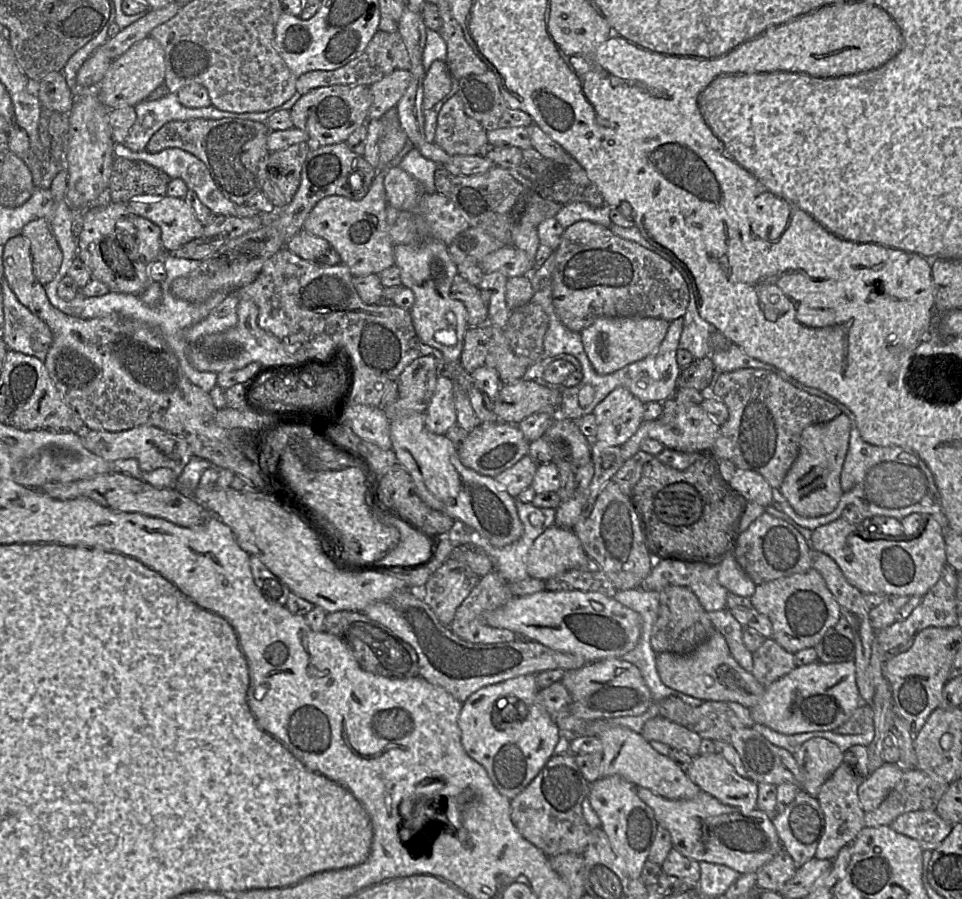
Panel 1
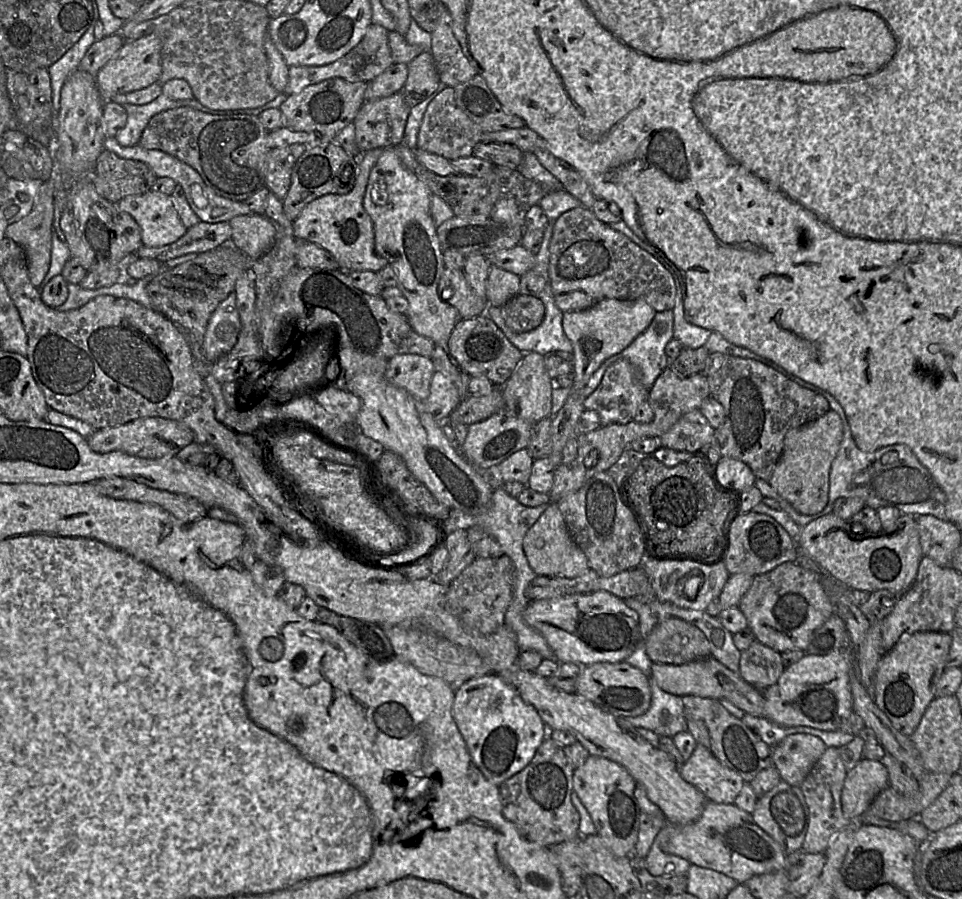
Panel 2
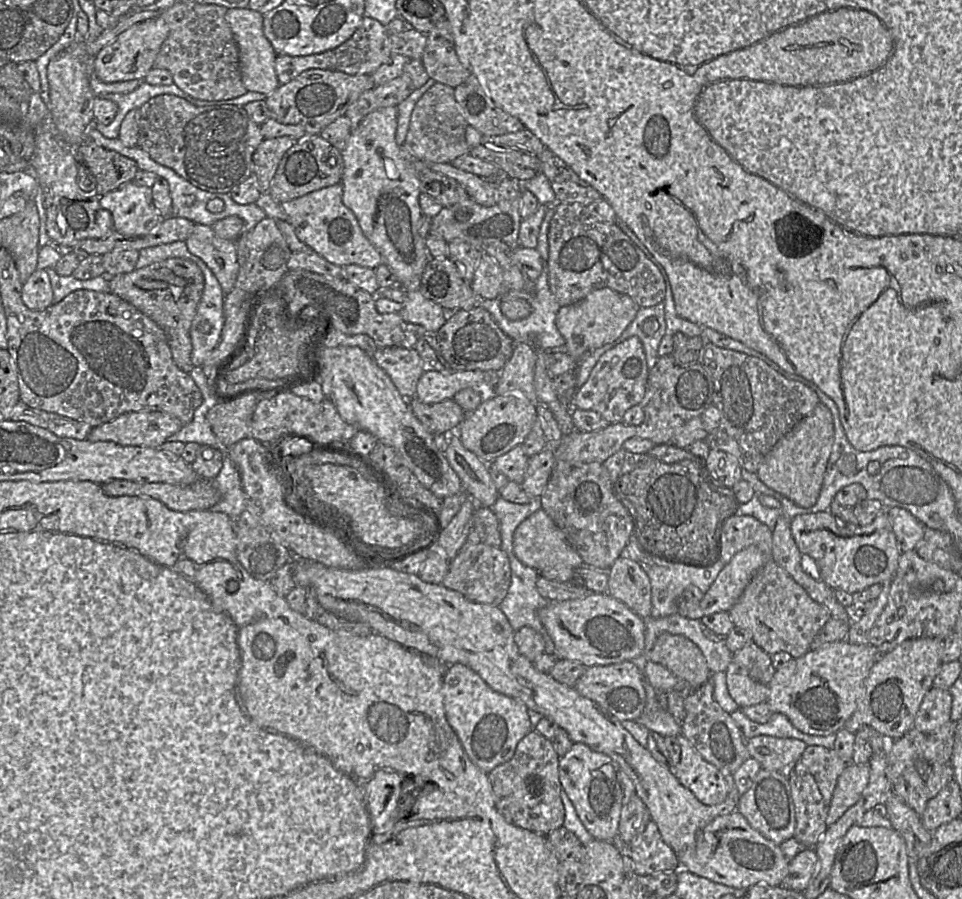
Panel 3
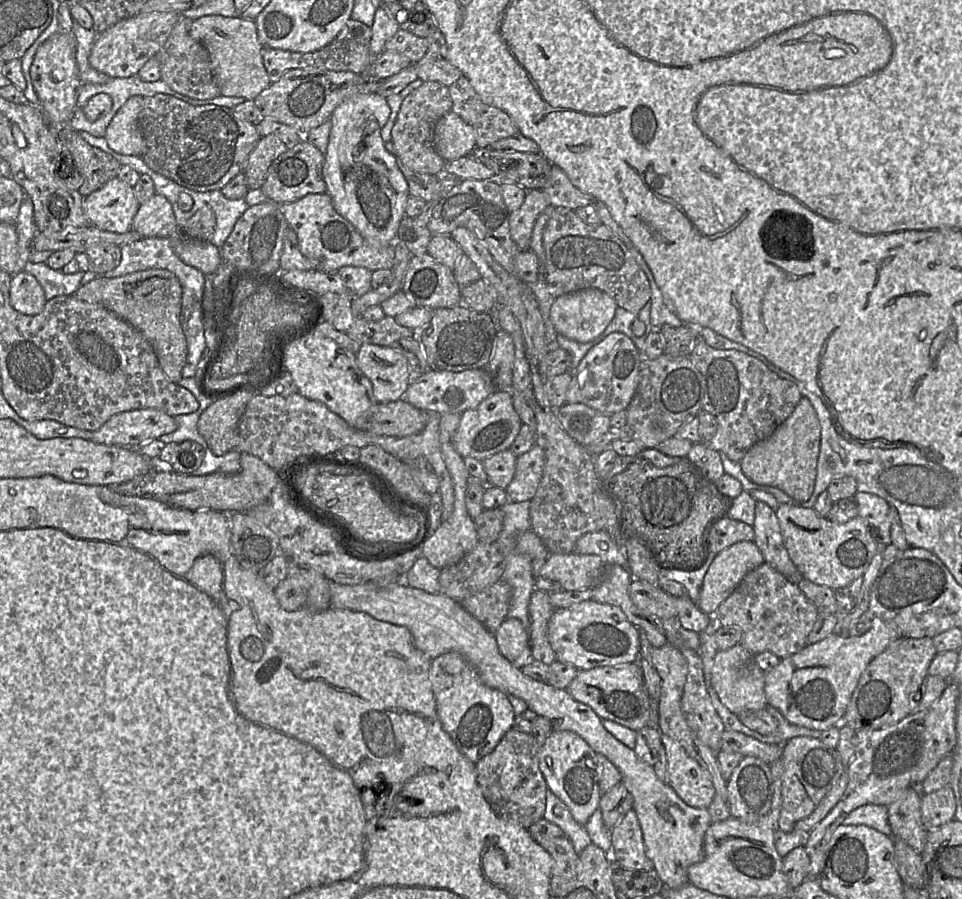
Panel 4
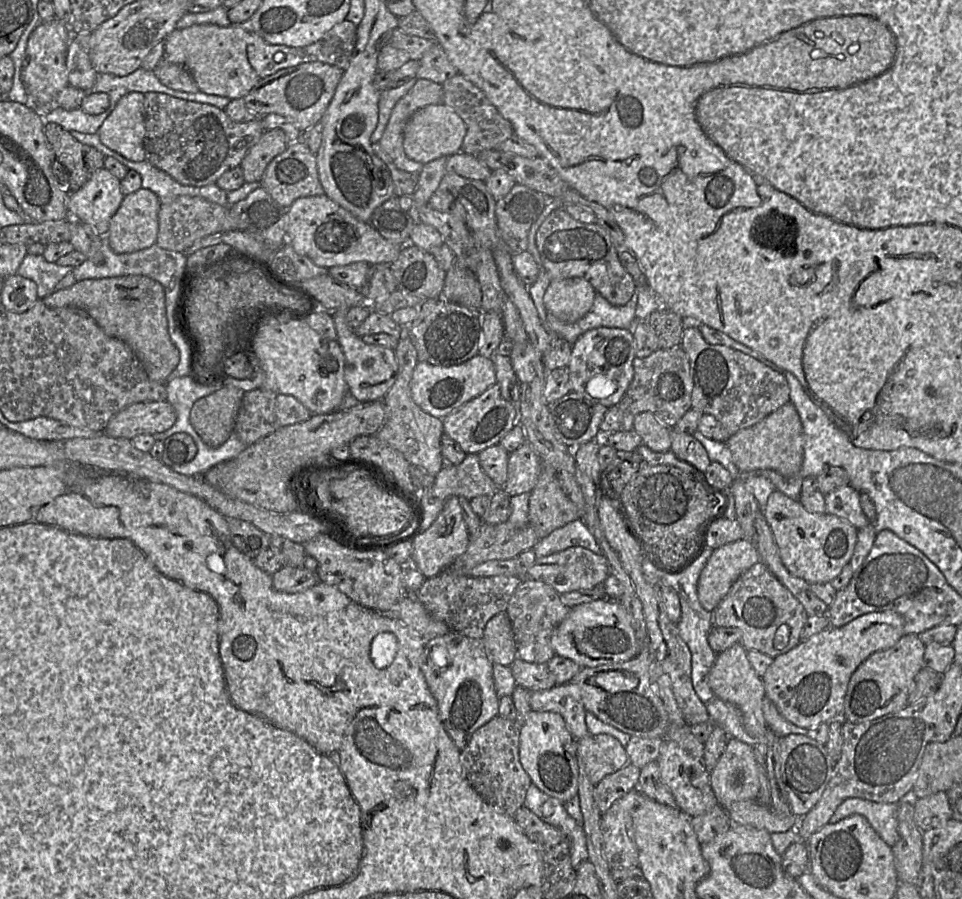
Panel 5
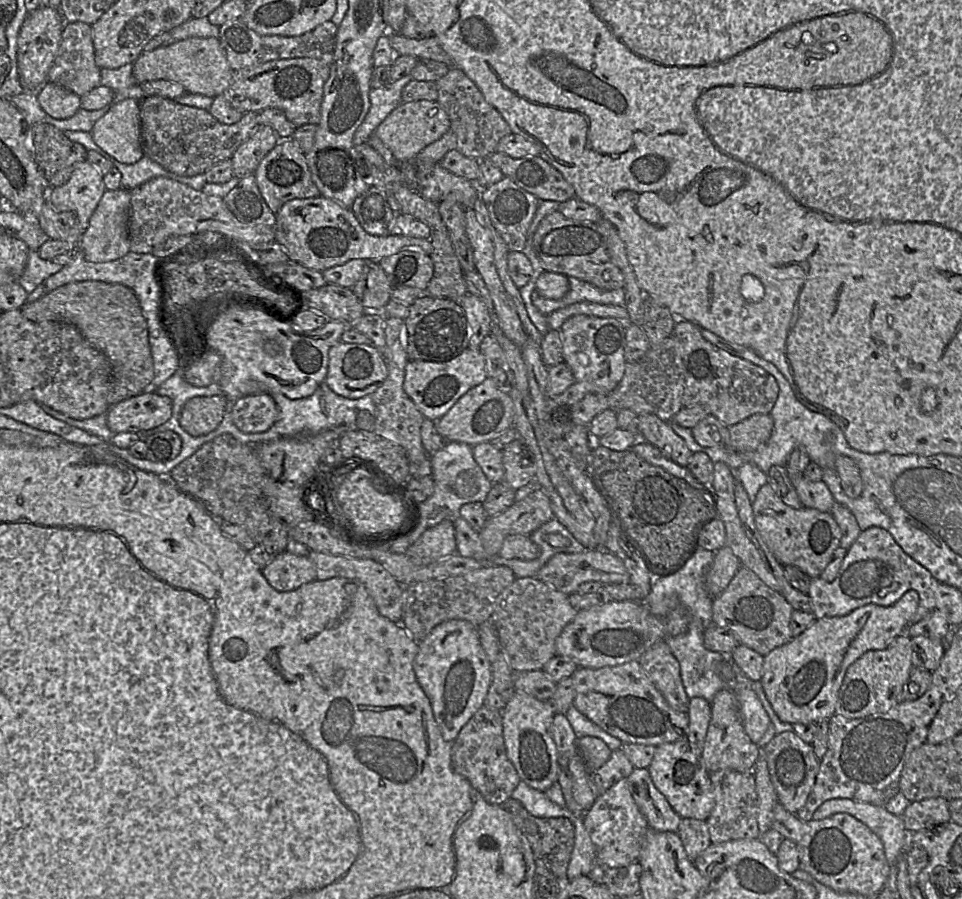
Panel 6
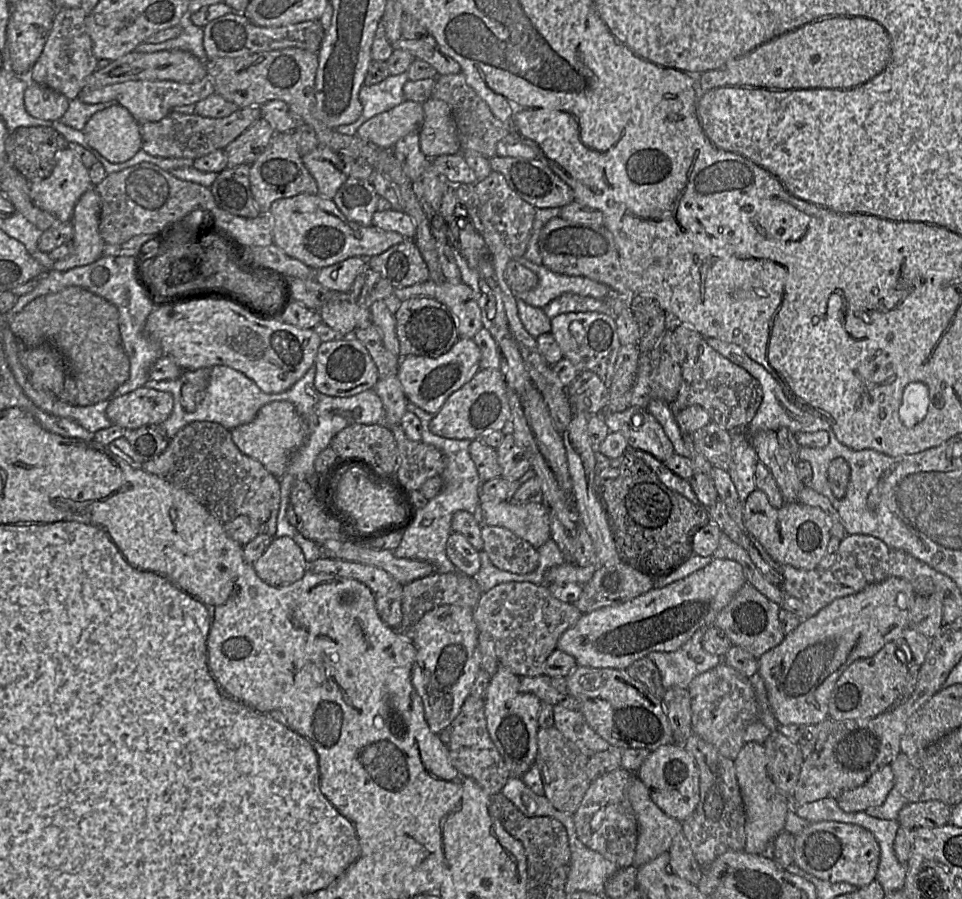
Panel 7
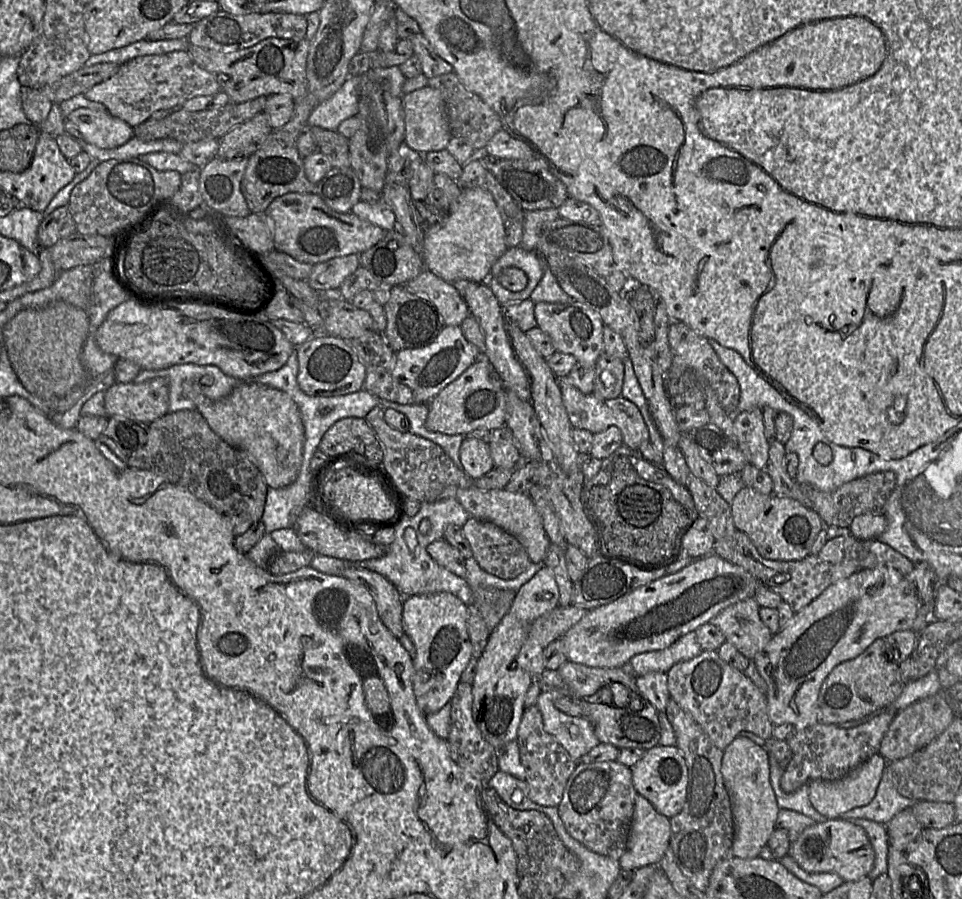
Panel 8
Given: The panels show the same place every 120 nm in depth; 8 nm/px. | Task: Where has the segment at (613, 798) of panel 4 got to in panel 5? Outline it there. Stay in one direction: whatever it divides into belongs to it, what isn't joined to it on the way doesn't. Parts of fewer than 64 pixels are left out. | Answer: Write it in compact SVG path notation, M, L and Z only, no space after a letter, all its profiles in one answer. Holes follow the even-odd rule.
M628 762L618 771L607 775L594 786L594 800L600 814L605 813L612 804L636 788L641 768Z

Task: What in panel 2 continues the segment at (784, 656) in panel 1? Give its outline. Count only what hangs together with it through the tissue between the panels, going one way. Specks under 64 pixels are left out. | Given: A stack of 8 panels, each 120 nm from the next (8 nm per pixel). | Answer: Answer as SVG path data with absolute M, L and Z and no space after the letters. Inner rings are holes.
M754 640L749 648L741 652L738 674L764 691L777 682L784 669L780 652Z

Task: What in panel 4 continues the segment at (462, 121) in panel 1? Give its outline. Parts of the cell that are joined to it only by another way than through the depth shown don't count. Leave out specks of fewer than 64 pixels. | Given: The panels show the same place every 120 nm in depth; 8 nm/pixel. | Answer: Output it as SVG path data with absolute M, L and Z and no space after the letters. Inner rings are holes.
M424 81L405 97L391 131L394 155L403 166L414 172L431 175L443 171L446 161L436 152L432 136L436 122L451 110L449 88L440 82Z

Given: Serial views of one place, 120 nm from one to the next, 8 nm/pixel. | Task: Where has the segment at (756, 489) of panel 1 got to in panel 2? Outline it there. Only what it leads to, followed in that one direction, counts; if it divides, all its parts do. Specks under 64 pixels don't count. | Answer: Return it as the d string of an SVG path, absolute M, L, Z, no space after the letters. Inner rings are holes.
M723 456L714 466L714 477L721 487L737 493L754 486L757 479L744 462Z

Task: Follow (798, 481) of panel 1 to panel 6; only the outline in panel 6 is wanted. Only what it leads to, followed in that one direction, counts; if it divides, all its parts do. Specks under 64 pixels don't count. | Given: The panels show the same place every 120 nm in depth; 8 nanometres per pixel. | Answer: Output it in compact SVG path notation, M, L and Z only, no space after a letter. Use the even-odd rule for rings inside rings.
M755 414L729 426L728 446L736 451L754 451L771 437L774 421L770 414Z

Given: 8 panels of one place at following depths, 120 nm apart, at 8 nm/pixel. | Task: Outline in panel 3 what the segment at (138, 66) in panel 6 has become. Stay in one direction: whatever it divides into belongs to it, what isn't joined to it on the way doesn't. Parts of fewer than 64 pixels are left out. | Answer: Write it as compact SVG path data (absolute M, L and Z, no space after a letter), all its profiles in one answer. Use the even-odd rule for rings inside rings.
M249 8L229 9L225 17L239 48L240 71L245 88L248 92L270 95L280 86L280 83L275 71L277 53L264 34L263 14Z

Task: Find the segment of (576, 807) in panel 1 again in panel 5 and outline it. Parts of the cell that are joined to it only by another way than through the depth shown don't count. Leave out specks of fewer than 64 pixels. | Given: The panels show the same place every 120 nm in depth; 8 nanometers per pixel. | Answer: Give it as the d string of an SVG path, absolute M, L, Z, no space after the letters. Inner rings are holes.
M496 716L477 729L460 752L465 775L474 790L494 809L511 817L524 807L527 790L532 784L520 763L519 736L519 722Z

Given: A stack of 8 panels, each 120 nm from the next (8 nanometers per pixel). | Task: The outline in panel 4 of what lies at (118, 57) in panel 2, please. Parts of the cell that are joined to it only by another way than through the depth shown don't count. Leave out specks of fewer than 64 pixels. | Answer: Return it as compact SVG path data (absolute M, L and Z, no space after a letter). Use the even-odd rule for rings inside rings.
M177 12L138 13L98 33L89 55L90 65L110 78L138 75L152 57L157 56L179 20Z

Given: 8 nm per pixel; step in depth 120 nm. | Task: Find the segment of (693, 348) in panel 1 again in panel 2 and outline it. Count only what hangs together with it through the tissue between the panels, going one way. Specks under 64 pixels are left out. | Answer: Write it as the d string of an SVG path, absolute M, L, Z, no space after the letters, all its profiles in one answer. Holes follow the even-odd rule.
M678 279L676 287L675 305L672 309L674 315L673 338L678 340L683 347L699 348L704 346L712 331L686 321L684 317L683 293L681 293Z

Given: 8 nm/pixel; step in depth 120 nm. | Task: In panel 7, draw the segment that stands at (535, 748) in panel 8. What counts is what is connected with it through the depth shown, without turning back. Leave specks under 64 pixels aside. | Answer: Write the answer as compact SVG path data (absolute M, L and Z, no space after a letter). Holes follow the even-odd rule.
M555 727L540 728L537 742L538 752L534 766L540 771L544 796L554 808L572 815L578 809L591 782L586 774L586 764L590 756L584 755Z

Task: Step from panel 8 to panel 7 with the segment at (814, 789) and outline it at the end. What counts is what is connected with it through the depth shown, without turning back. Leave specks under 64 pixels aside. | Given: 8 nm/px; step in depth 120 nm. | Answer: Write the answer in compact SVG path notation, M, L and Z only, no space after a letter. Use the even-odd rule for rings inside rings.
M886 765L863 785L842 794L837 798L837 804L845 812L865 811L881 805L893 788L893 771L890 765Z

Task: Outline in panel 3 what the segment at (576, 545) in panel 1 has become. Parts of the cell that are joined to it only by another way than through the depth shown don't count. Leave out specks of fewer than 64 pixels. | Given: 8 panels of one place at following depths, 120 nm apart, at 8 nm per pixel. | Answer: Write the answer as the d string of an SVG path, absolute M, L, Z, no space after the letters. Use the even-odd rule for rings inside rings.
M542 509L519 524L513 534L513 552L520 562L537 571L549 568L578 569L584 565L579 554L569 545L563 532Z

